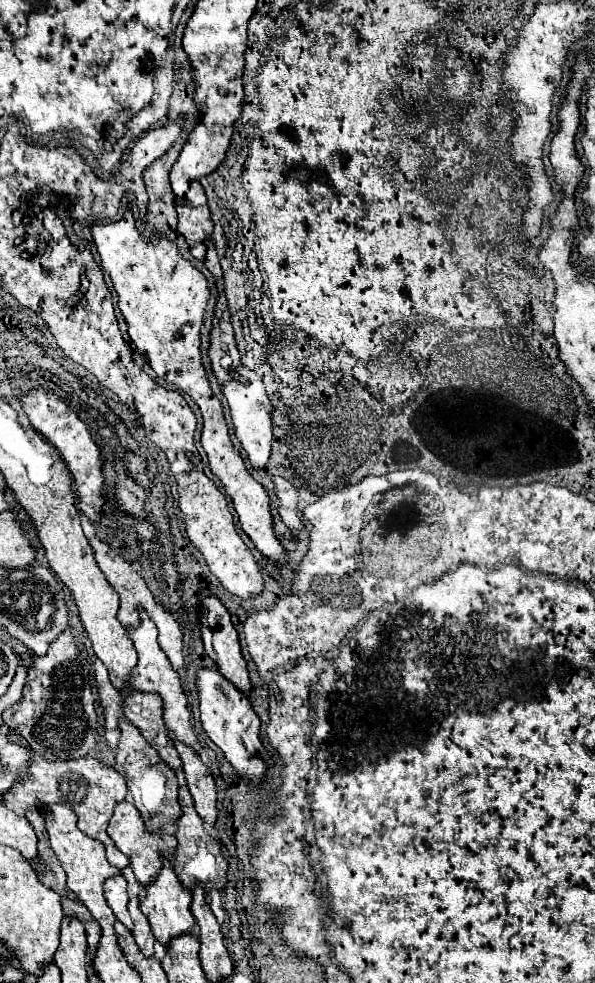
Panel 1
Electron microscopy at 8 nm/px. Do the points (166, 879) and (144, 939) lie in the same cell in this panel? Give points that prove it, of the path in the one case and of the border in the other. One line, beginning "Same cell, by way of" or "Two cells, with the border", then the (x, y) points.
Two cells, with the border (138, 897), (139, 908), (147, 917), (156, 939)

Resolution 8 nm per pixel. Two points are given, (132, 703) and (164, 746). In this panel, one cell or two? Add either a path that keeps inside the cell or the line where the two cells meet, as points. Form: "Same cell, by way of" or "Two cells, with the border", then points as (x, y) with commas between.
Same cell, by way of (128, 711), (140, 723), (162, 731)

